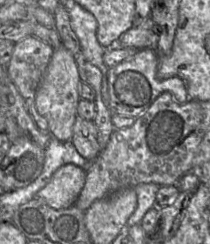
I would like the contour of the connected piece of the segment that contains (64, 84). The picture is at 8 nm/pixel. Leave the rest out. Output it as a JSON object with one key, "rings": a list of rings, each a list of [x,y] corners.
{"rings":[[[61,42],[61,46],[54,49],[38,86],[35,100],[38,113],[48,122],[51,136],[59,141],[69,141],[72,138],[73,125],[77,117],[77,106],[81,98],[79,94],[80,82],[75,59]]]}

